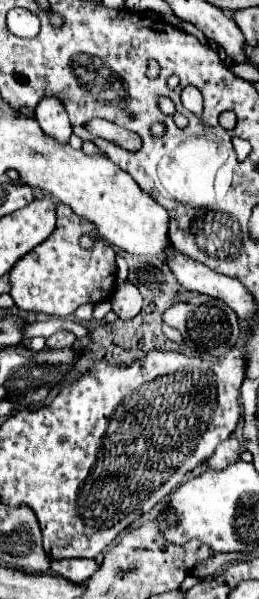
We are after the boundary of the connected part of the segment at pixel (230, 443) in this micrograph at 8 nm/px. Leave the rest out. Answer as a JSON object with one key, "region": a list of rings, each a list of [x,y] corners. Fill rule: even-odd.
{"region":[[[230,436],[228,440],[224,440],[216,448],[212,458],[206,462],[206,468],[210,468],[210,470],[222,470],[222,468],[226,468],[228,464],[238,460],[238,450],[240,450],[240,442],[234,436]]]}

